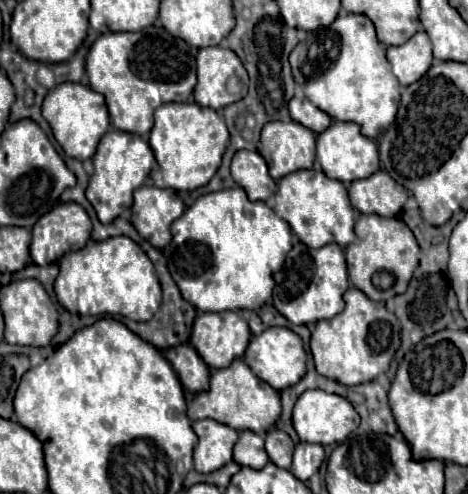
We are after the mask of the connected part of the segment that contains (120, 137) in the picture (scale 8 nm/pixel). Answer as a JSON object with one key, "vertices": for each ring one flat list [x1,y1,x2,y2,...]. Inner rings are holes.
{"vertices":[[115,129,107,131,101,137,101,141,97,145,97,151,93,155,95,171,93,171,93,175,89,179,89,187,87,187,87,199,95,207,101,223,111,223,115,217,119,217,119,213,123,209,131,207,133,189,143,185,143,181,149,175,153,163,155,163,153,151,143,137,133,135,133,133,115,131]]}

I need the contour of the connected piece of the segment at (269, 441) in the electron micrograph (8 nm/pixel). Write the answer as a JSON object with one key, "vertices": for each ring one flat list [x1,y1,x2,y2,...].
{"vertices":[[279,429,267,431,265,433,265,449,267,449,269,461,273,461,275,465,279,465,283,469,291,467,295,443,291,441,291,437,285,431,279,431]]}

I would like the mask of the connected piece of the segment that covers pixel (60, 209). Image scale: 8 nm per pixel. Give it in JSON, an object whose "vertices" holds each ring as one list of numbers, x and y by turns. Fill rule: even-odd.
{"vertices":[[73,201,59,203,47,215,43,215,43,219,39,219,39,223,35,223,33,241,31,241,31,247,29,247,31,259,37,265,55,263,67,251,83,249,85,243,89,241,89,235,91,235,91,219,87,215,87,211,79,203,73,203]]}

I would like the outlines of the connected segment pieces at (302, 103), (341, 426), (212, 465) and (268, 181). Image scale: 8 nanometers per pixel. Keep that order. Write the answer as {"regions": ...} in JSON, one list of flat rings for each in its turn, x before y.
{"regions":[[[293,97,289,103,289,113,291,113,293,121,305,125,313,133,325,131,331,123,331,117,325,111,319,111,319,107,315,107,307,97,303,97,303,99]],[[309,389,299,395,299,399,293,407,293,427,301,441,329,445,329,443,343,441,353,429,357,429,359,415,353,409,353,405,347,399,343,399,341,395,319,391,319,389]],[[213,419,193,421,191,427,197,433,193,463,199,473,211,473,231,461,233,445,239,437,239,431]],[[237,151,231,161,231,175,247,191,251,201,267,201,277,189,275,179,271,179,267,171,265,159,257,151]]]}

